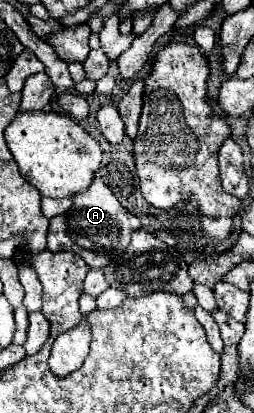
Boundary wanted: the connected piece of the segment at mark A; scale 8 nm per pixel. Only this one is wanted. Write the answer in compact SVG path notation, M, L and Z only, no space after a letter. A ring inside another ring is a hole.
M95 177L91 187L73 197L73 207L65 215L57 215L49 221L47 231L47 249L49 251L73 251L83 257L91 269L105 267L115 257L123 255L129 247L131 233L141 227L139 217L129 213L113 195L113 191L103 183L101 177Z

